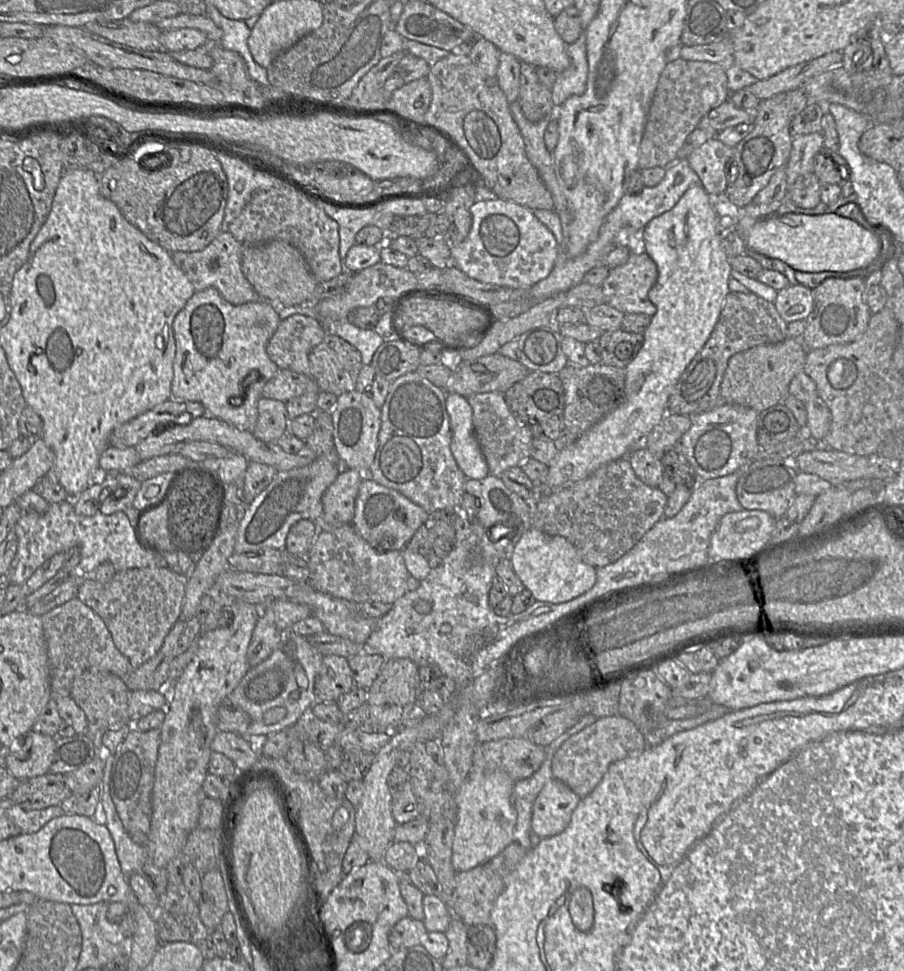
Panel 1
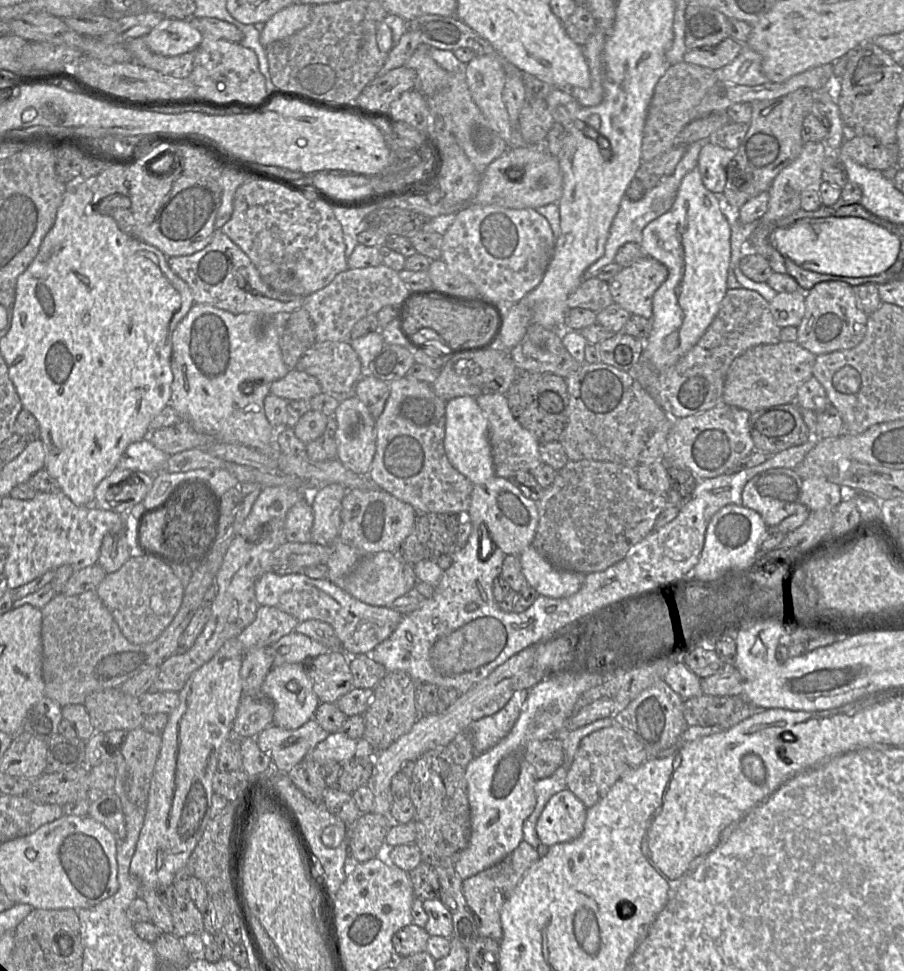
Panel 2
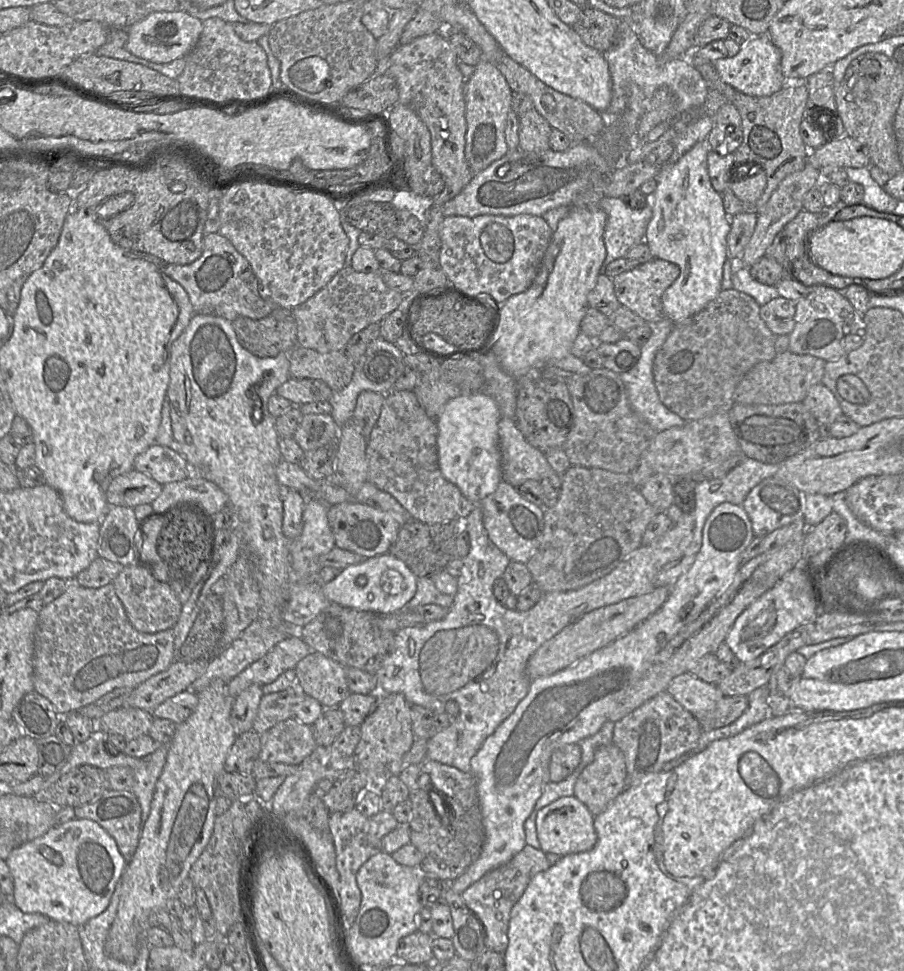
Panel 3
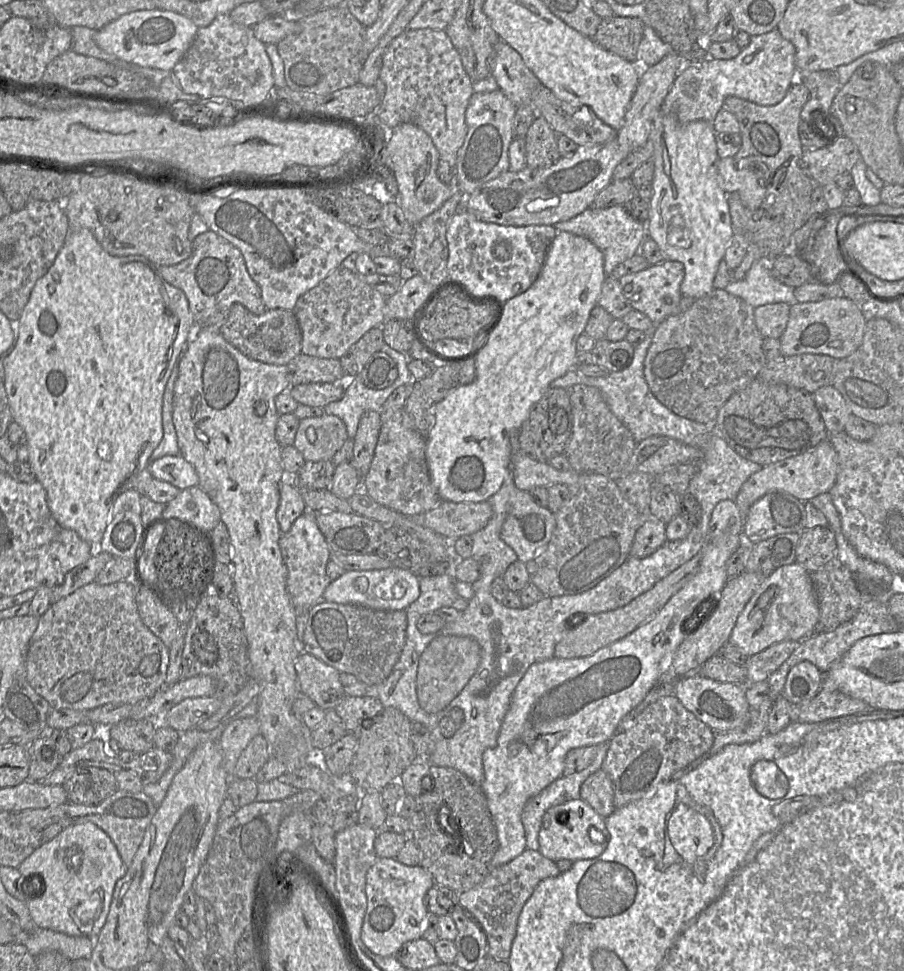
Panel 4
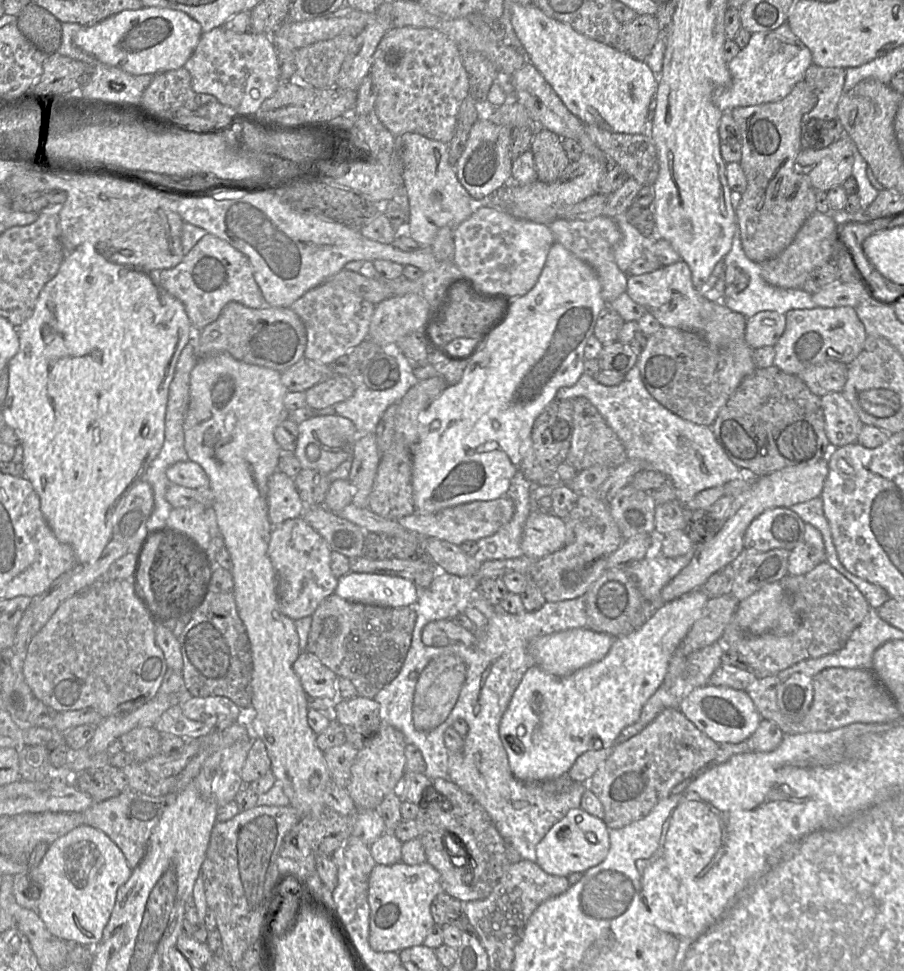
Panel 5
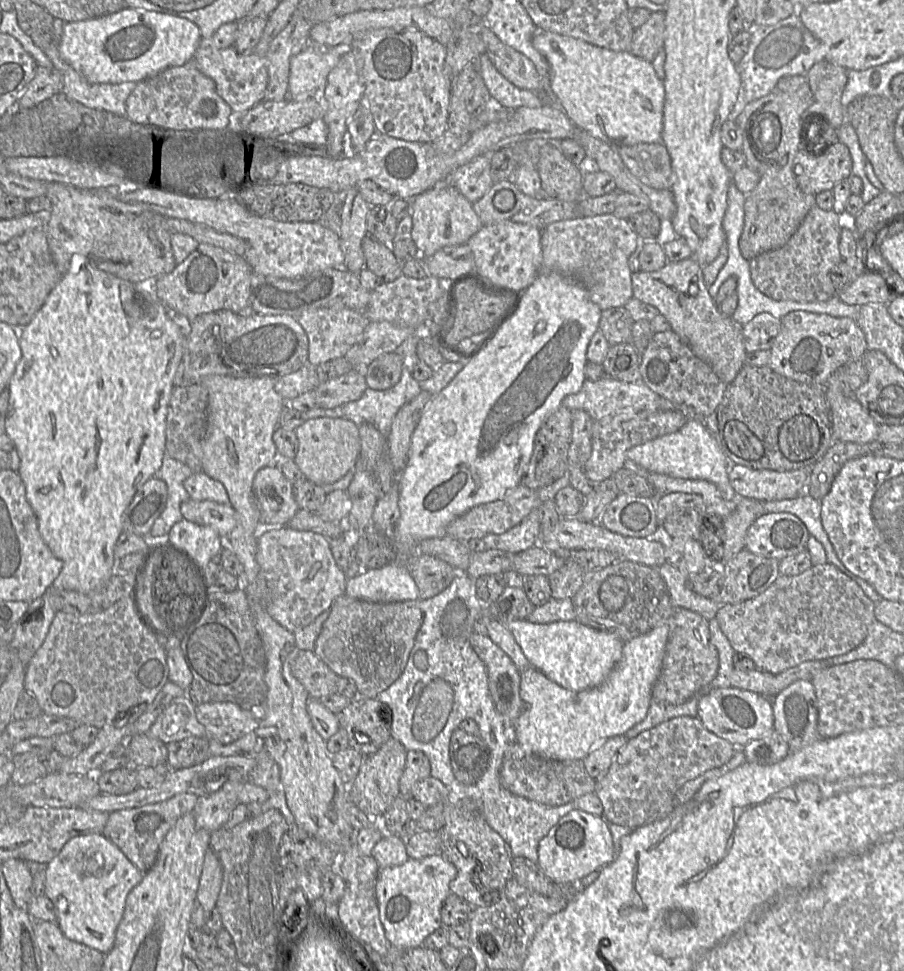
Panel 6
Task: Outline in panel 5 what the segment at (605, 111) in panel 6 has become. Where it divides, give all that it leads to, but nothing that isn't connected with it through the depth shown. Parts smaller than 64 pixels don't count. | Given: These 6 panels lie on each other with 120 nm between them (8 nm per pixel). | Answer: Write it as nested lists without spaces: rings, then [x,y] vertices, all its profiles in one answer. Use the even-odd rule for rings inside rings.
[[[531,3],[513,5],[511,23],[527,59],[541,73],[569,112],[585,125],[595,125],[613,133],[648,133],[658,77],[653,74],[645,61],[633,59],[612,45],[600,43],[578,33],[570,25],[547,16]]]

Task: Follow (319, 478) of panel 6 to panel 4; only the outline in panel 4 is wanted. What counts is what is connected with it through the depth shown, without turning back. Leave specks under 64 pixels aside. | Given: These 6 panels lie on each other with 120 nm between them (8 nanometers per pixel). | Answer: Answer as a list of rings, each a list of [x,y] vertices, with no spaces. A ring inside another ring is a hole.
[[[322,415],[300,419],[294,446],[302,453],[305,461],[332,460],[347,439],[347,428],[341,418],[336,415]]]

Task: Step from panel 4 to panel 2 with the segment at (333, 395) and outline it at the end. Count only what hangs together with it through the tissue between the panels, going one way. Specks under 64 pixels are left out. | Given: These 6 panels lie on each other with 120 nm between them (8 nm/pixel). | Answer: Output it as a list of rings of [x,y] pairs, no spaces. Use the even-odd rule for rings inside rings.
[[[294,368],[281,379],[272,382],[269,393],[293,401],[310,400],[321,392],[317,378]]]

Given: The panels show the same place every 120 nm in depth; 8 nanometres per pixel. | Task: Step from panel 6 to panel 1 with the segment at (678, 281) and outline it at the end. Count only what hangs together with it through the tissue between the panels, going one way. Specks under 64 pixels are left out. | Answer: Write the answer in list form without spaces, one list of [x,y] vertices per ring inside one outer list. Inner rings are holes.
[[[641,240],[641,249],[637,248],[637,245],[634,243],[629,243],[628,246],[631,249],[628,260],[622,265],[611,268],[607,278],[601,285],[605,303],[624,314],[643,313],[652,317],[656,313],[657,308],[650,301],[648,293],[658,277],[657,266],[643,250],[643,240]]]

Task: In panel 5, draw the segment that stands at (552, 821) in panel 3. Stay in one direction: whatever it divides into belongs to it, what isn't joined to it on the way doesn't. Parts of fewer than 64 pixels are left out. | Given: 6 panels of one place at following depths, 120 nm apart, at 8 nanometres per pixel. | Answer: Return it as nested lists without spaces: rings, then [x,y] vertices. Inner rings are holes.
[[[575,808],[557,822],[539,842],[536,863],[548,874],[567,877],[574,872],[584,873],[602,863],[609,850],[610,834],[604,820],[582,808]]]

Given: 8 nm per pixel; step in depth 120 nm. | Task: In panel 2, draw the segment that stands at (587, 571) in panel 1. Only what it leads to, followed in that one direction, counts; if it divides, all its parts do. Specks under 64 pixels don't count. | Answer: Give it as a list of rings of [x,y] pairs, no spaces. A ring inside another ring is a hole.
[[[532,545],[519,555],[522,573],[539,595],[549,598],[569,597],[582,587],[585,575],[558,568],[542,557]]]

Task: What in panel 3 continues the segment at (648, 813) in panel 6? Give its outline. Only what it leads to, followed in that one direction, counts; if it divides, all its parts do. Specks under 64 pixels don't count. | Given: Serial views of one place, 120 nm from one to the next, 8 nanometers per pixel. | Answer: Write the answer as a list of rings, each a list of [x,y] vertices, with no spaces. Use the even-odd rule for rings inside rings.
[[[667,691],[659,693],[617,721],[613,744],[625,757],[627,786],[637,785],[647,776],[663,771],[666,763],[693,749],[702,732],[699,721]]]

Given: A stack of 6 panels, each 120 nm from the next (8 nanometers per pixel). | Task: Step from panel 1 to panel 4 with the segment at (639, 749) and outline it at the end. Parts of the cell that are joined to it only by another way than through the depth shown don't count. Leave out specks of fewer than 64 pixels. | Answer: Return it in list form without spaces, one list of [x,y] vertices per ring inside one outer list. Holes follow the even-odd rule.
[[[602,769],[585,780],[580,789],[580,796],[603,818],[609,817],[616,810],[613,782]]]

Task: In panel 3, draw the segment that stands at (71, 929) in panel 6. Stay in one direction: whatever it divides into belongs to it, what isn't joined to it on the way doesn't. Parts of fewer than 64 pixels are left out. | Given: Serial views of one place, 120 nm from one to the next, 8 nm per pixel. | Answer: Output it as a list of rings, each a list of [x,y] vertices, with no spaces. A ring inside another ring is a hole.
[[[78,818],[56,825],[43,836],[14,849],[5,861],[14,883],[10,900],[22,912],[42,914],[50,920],[78,927],[108,907],[116,884],[127,866],[115,839],[105,829],[91,819]]]

